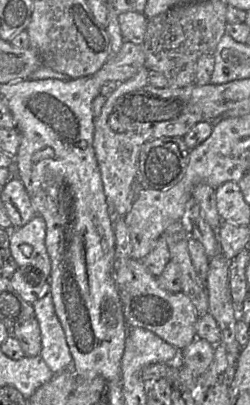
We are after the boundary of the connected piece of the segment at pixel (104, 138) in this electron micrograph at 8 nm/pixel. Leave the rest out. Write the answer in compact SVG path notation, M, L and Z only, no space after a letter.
M112 92L106 97L99 116L94 119L93 147L99 165L106 202L113 217L124 217L134 202L134 182L138 174L139 153L145 138L131 133L115 133L108 124L109 115L120 96Z

